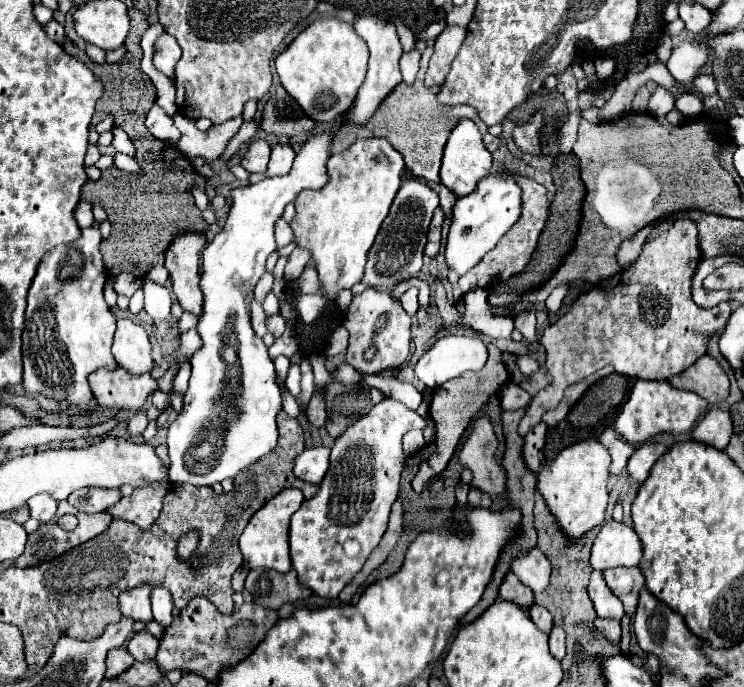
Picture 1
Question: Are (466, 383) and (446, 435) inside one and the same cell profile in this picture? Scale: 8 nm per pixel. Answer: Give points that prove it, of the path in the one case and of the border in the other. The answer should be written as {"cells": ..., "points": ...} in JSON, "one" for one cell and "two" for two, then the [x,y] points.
{"cells":"one","points":[[453,409]]}

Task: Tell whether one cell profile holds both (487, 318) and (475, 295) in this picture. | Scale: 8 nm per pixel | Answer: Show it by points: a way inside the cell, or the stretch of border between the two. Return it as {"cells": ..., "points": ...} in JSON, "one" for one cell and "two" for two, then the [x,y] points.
{"cells":"one","points":[[477,309]]}

